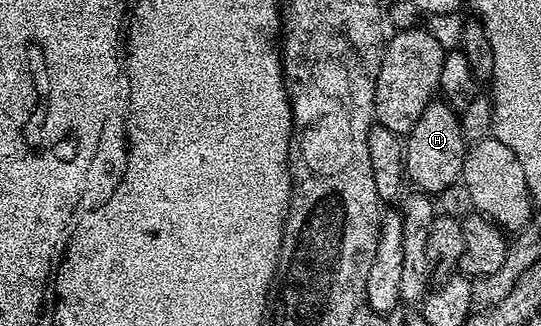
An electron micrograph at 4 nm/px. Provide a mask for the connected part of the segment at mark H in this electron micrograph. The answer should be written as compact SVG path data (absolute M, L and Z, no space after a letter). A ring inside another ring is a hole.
M443 99L428 101L425 111L413 123L410 133L405 137L405 173L415 184L416 190L428 195L437 195L445 187L456 184L463 176L463 160L469 142L463 135L459 122L460 114Z

